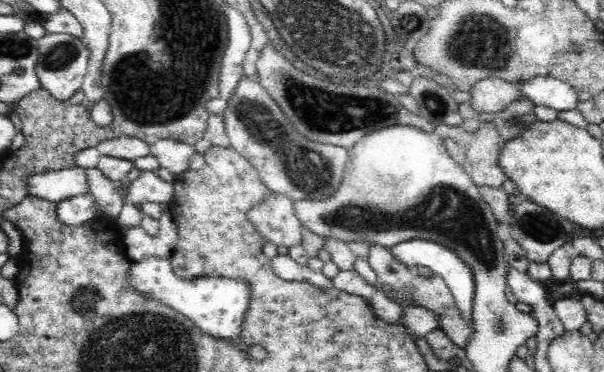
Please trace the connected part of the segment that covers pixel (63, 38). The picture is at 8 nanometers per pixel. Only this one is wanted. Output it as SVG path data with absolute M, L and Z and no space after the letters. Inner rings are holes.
M46 33L37 40L37 45L39 57L35 69L41 88L46 89L57 100L69 100L77 90L81 90L90 54L88 47L79 38L68 33Z

